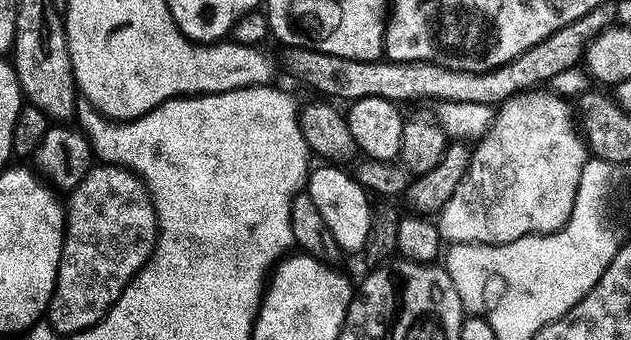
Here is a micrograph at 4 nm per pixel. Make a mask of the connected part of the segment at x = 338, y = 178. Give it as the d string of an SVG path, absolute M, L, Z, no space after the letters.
M321 165L325 167L319 167L310 172L309 175L309 196L313 201L313 205L317 207L317 212L321 213L321 217L324 218L324 225L327 227L327 234L333 240L335 238L335 243L337 246L340 247L343 251L363 251L367 247L367 242L371 239L371 230L375 227L375 211L371 208L371 202L373 202L372 196L369 192L364 189L364 187L355 180L354 174L350 170L342 171L344 169L342 166L339 165Z

